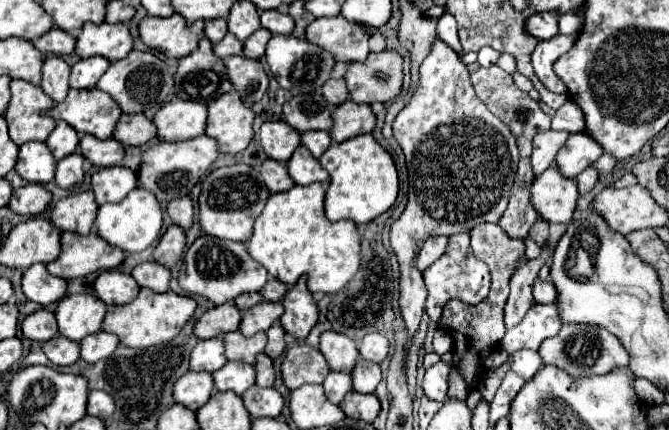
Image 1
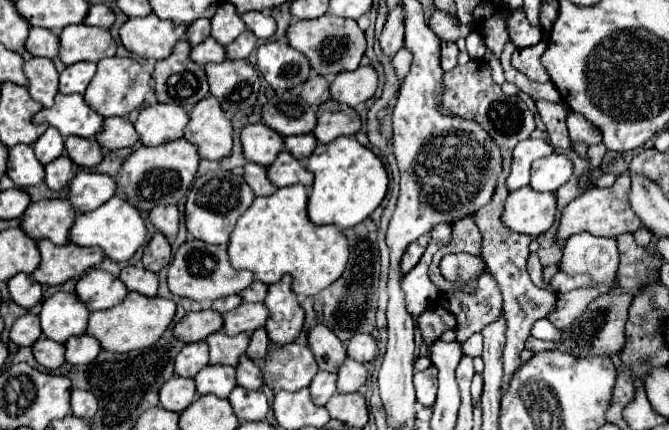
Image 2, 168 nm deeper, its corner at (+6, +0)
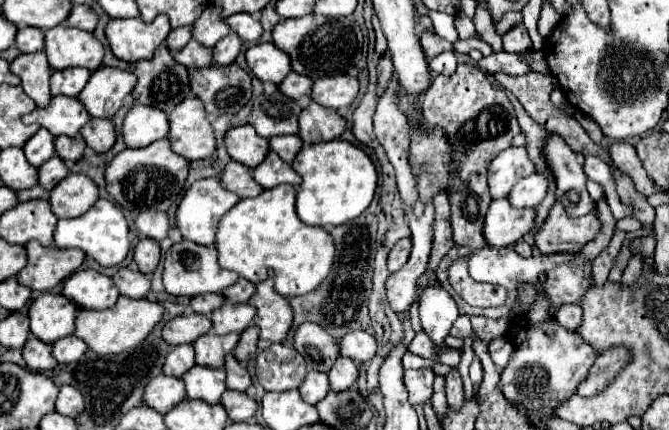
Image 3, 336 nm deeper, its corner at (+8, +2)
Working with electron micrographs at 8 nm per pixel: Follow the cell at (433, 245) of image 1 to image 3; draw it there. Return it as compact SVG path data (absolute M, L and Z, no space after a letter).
M399 239L393 249L389 251L389 257L387 257L387 269L393 273L393 271L399 271L405 261L409 259L409 253L411 253L411 239Z

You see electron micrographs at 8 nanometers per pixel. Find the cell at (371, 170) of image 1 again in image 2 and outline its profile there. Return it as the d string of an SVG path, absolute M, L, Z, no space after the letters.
M339 137L327 145L317 145L317 149L313 151L311 157L305 159L305 167L315 175L315 183L311 187L311 195L309 195L309 205L307 205L307 213L309 219L315 225L335 225L339 229L349 229L359 225L363 219L367 219L385 199L387 195L387 185L389 185L389 177L387 171L381 163L381 159L367 147L363 147L357 137Z

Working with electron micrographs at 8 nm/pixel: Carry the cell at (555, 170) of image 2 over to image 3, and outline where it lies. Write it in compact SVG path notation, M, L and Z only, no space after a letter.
M533 173L533 175L521 179L519 183L515 183L511 193L507 195L507 199L515 209L533 209L543 201L543 197L547 193L547 183L549 181L543 175Z

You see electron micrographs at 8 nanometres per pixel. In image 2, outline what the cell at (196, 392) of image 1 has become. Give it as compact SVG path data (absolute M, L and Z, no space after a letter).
M171 377L163 389L159 391L159 397L161 397L161 405L169 411L185 411L193 401L195 401L195 381L193 379L185 379L185 377Z

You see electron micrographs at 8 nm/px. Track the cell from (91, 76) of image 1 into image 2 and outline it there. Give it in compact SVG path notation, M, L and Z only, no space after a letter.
M75 63L69 65L59 79L59 91L61 93L85 93L87 85L91 83L95 75L97 65L95 63Z

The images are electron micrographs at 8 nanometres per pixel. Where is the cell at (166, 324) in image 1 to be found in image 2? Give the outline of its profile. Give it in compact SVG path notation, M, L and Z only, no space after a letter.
M135 291L127 293L121 305L115 305L105 311L95 311L89 317L87 333L101 341L101 347L113 353L127 353L135 349L145 349L153 345L169 327L175 317L175 303L171 299L161 297L145 297Z

